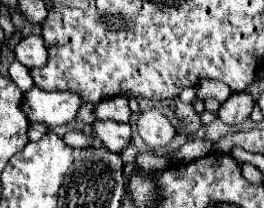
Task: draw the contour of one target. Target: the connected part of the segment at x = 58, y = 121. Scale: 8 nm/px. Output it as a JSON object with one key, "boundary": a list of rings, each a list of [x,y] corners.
{"boundary":[[[30,89],[24,93],[22,111],[30,123],[44,123],[50,129],[62,127],[76,117],[80,99],[68,93],[48,93],[42,89]]]}

